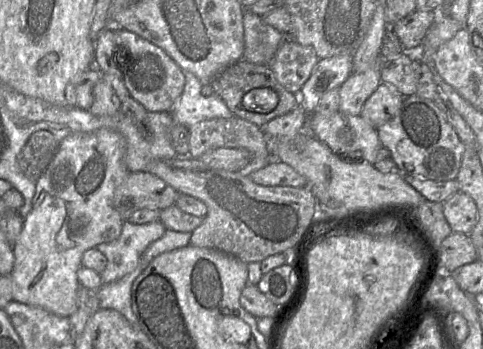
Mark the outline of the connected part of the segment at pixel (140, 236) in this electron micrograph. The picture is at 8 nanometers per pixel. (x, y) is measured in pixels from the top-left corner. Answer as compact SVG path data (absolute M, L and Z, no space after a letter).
M124 221L116 240L96 246L107 258L106 268L100 273L102 285L117 281L132 272L146 248L160 239L165 231L160 221L147 224Z

